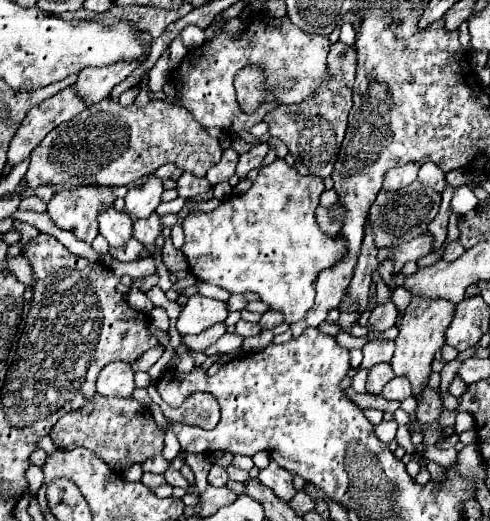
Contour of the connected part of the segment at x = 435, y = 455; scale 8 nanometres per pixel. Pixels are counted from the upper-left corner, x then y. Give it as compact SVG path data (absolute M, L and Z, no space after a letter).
M425 446L424 457L438 463L445 470L449 470L457 461L457 451L454 448L439 449L436 446Z

